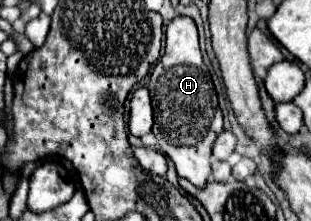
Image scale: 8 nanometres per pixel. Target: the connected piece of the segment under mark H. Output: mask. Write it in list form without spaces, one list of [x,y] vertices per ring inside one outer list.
[[[174,18],[166,28],[166,50],[164,56],[152,70],[148,90],[154,104],[154,136],[160,152],[170,158],[176,166],[176,174],[186,178],[198,188],[210,178],[210,156],[212,144],[218,132],[224,128],[222,110],[218,108],[218,96],[204,66],[202,52],[198,46],[198,30],[192,18]]]

